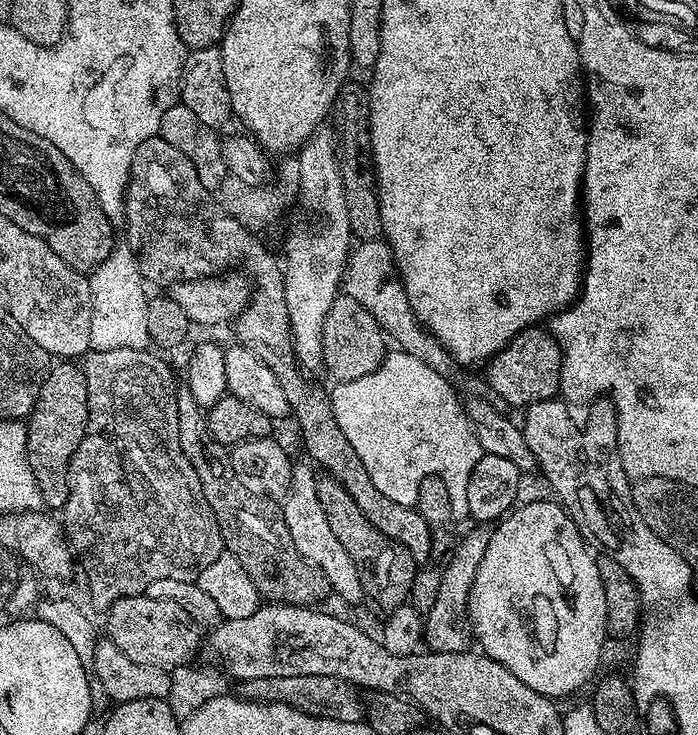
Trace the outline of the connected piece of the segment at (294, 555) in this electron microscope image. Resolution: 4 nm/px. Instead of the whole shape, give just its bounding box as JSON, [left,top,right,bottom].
[176,386,332,605]

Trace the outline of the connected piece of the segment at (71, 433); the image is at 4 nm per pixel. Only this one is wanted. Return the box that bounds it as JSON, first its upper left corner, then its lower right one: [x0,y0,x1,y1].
[26,362,88,510]

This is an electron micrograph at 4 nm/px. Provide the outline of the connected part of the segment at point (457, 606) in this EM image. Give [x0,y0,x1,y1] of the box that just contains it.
[424,525,491,653]

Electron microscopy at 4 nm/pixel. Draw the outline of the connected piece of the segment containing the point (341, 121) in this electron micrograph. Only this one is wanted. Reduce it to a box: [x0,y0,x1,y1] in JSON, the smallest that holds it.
[330,82,382,241]

